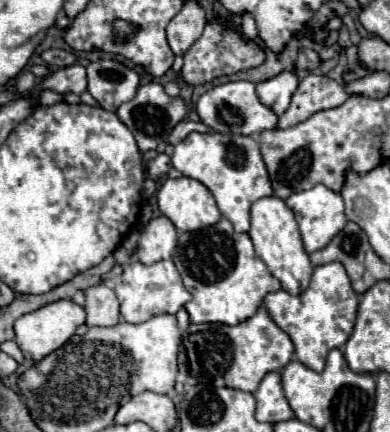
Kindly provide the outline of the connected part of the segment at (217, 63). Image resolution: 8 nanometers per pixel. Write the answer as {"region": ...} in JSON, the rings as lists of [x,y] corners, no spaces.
{"region":[[[215,16],[215,20],[207,22],[205,34],[201,36],[201,40],[197,40],[197,46],[191,46],[191,50],[187,52],[187,60],[185,60],[185,66],[181,68],[179,76],[183,82],[187,82],[191,86],[201,86],[219,76],[231,76],[231,74],[237,74],[237,72],[243,72],[249,68],[257,68],[265,60],[267,60],[265,50],[259,44],[255,44],[253,40],[247,40],[233,20]]]}

